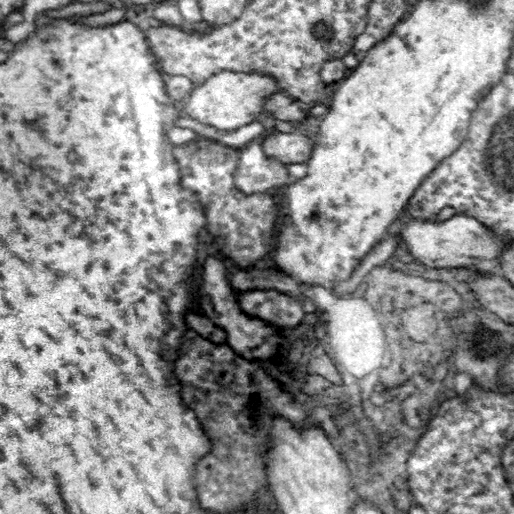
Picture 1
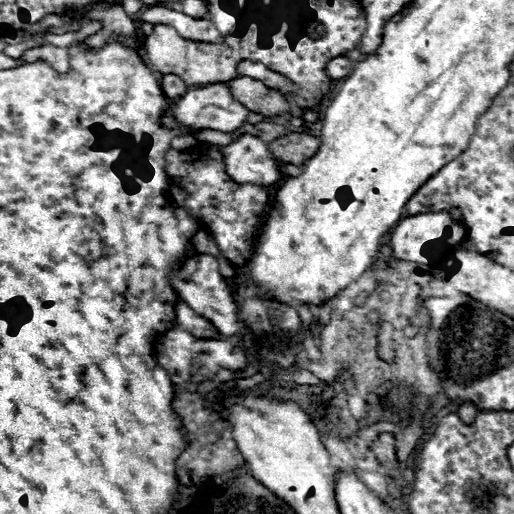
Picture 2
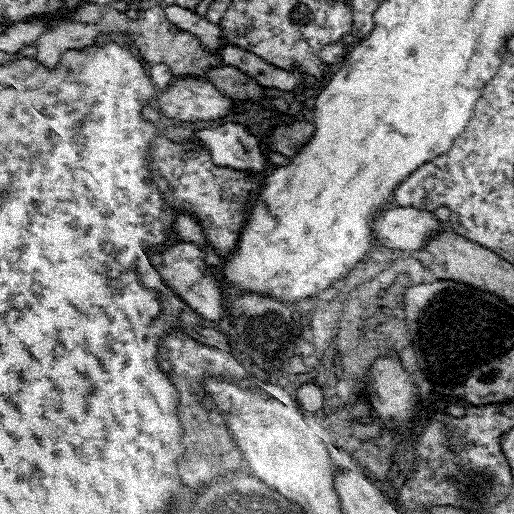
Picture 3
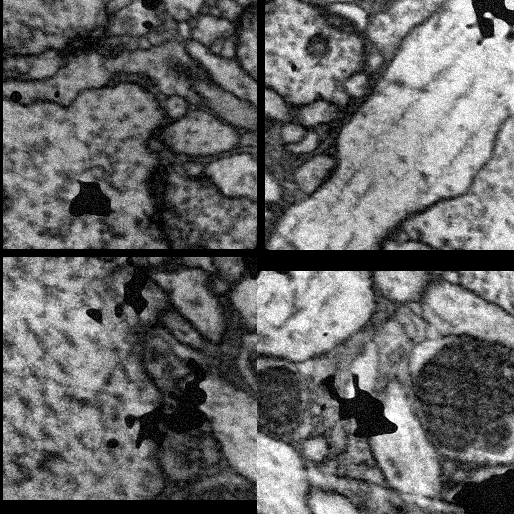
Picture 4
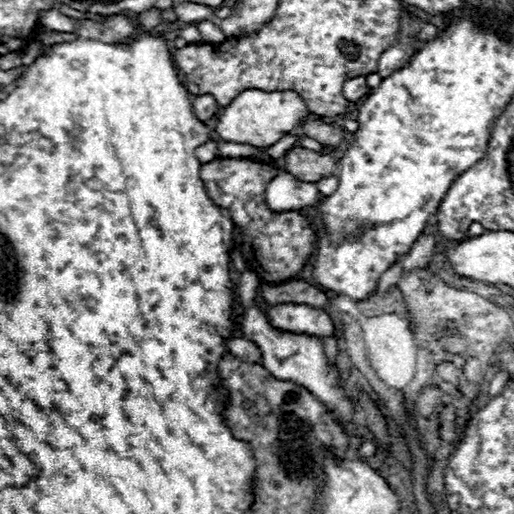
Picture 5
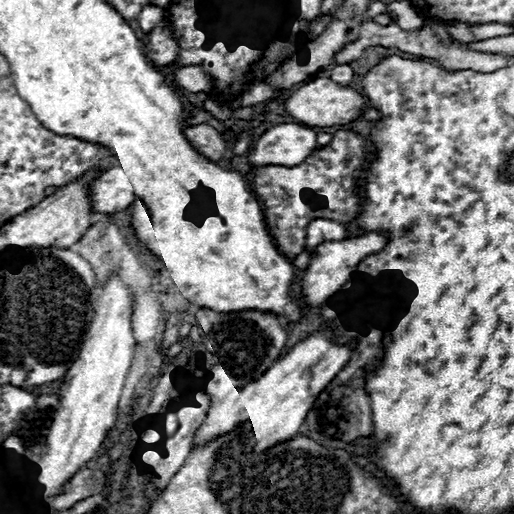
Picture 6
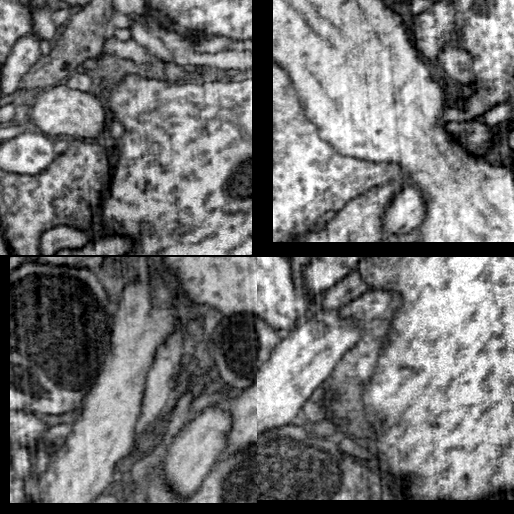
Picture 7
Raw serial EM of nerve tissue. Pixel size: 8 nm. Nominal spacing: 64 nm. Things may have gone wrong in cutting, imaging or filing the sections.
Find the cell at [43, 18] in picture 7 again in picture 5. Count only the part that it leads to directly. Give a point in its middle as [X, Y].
[212, 34]

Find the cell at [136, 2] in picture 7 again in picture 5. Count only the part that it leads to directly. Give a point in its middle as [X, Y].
[190, 12]

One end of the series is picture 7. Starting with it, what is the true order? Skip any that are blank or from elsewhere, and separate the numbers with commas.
7, 6, 4, 3, 2, 1, 5

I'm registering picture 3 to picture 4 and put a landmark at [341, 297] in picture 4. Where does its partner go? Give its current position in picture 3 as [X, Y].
[332, 241]

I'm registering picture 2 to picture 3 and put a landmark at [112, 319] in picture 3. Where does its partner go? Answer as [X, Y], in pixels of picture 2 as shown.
[102, 308]

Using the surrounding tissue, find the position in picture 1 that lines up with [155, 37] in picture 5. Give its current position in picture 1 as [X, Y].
[133, 14]

